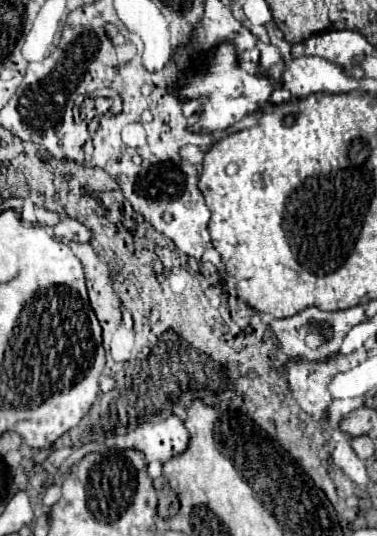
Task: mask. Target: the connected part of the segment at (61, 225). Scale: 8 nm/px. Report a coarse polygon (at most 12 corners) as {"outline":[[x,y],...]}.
{"outline":[[73,217],[61,219],[53,227],[63,241],[87,243],[91,231]]}

